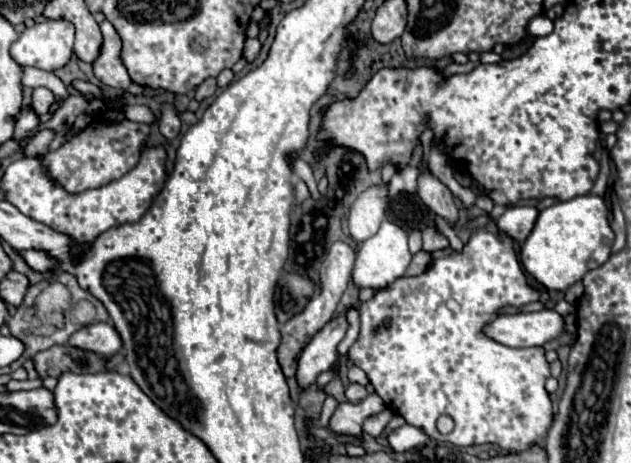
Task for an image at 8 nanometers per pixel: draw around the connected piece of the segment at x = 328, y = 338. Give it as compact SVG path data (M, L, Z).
M348 305L342 315L334 317L330 323L326 323L314 335L314 339L304 347L304 351L300 355L300 361L298 361L298 377L296 377L296 381L302 389L306 389L310 383L314 383L316 377L336 361L336 357L338 357L336 347L348 331L346 313L352 307L354 305Z

